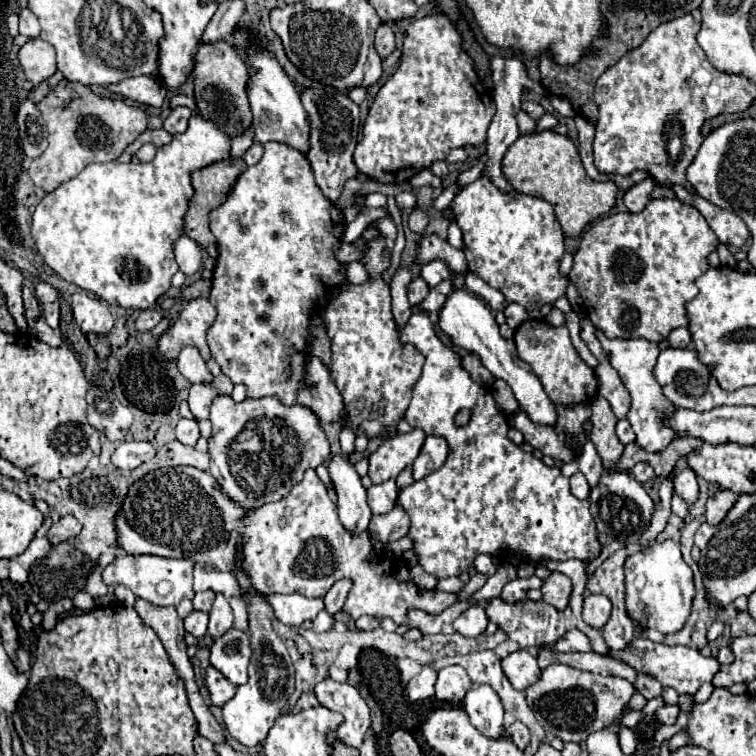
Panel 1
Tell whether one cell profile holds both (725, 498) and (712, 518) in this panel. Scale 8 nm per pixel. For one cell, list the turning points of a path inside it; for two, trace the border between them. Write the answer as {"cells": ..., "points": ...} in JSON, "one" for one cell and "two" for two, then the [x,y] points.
{"cells":"one","points":[[714,507]]}

